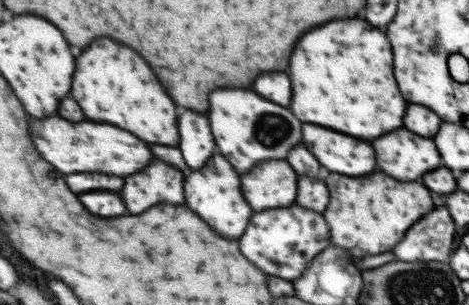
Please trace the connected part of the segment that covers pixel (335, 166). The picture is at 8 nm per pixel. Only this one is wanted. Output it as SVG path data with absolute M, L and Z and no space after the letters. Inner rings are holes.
M305 123L305 145L323 167L349 177L371 173L377 165L369 143L355 137Z

